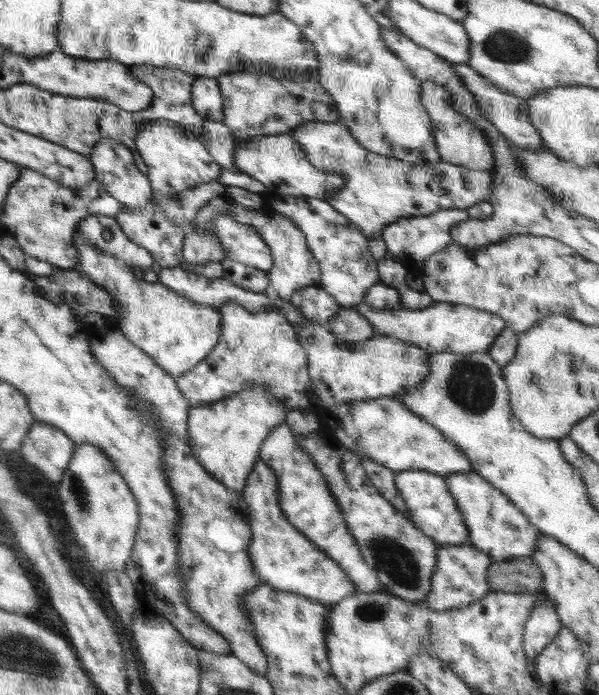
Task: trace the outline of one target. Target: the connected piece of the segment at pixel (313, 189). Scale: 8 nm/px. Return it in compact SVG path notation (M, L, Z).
M291 131L274 136L256 136L246 144L236 141L234 163L236 163L235 170L256 178L266 186L267 201L286 196L332 199L334 192L344 188L344 179L340 173L326 173L308 162L304 150L292 138Z

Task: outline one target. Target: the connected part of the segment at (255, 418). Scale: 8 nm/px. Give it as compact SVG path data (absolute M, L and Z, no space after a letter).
M259 388L238 391L228 399L220 399L205 406L189 409L187 426L192 455L200 465L214 475L224 486L243 495L248 475L259 460L260 446L272 432L272 428L284 423L288 407Z

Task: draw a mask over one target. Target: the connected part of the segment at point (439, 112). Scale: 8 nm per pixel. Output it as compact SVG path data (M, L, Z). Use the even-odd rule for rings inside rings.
M427 80L421 84L421 103L432 119L432 135L440 160L477 171L492 170L494 151L490 147L486 133L453 108L450 94L446 87L434 81Z

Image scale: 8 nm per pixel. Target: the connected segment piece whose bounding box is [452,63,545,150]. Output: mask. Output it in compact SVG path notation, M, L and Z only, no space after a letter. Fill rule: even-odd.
M452 63L452 68L460 76L462 84L472 92L472 96L476 100L475 106L478 113L484 116L512 146L516 145L528 150L540 149L540 147L545 148L544 140L540 138L540 134L532 126L526 99L498 89L494 83L484 79L484 76L473 71L466 63Z

